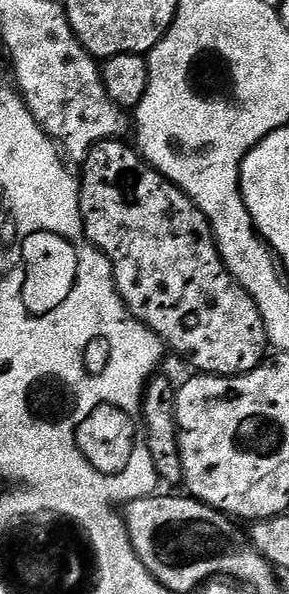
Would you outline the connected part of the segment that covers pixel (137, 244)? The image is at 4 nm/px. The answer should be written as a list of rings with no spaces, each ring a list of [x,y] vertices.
[[[120,139],[99,141],[84,158],[84,174],[81,172],[78,177],[84,234],[112,264],[116,290],[124,306],[133,317],[154,330],[167,348],[169,345],[201,374],[237,377],[258,368],[266,357],[264,345],[266,349],[269,344],[264,320],[255,297],[233,279],[232,272],[220,258],[212,224],[174,182],[149,165],[131,144],[124,143]]]

